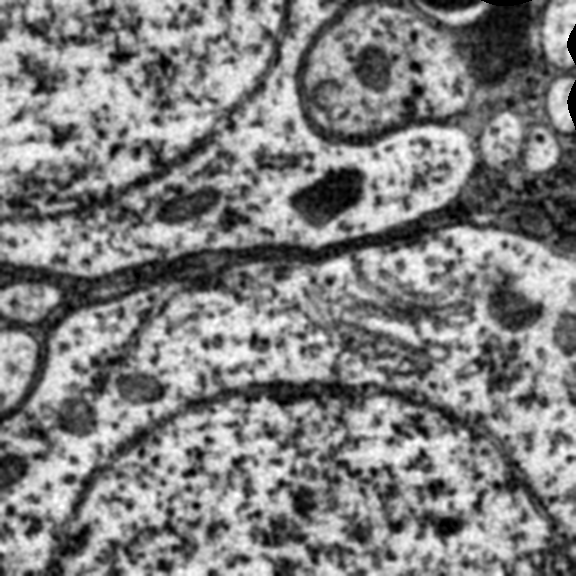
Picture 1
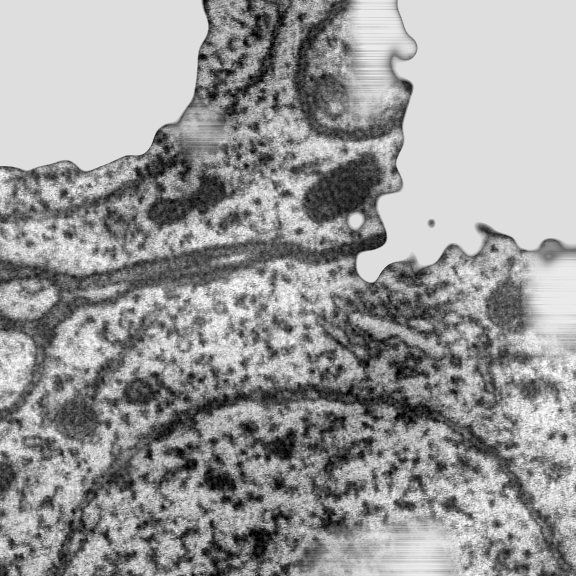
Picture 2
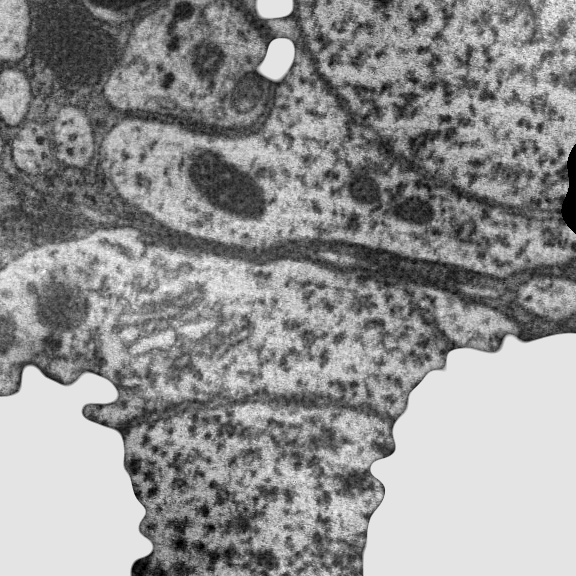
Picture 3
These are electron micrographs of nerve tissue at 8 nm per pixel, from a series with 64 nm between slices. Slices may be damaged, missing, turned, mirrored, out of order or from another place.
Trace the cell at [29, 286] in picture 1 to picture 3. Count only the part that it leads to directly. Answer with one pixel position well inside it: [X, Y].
[555, 299]

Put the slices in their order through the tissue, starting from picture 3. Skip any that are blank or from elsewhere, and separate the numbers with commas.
3, 2, 1

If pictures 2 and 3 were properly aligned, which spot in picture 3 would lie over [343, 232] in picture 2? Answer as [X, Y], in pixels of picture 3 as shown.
[232, 232]

